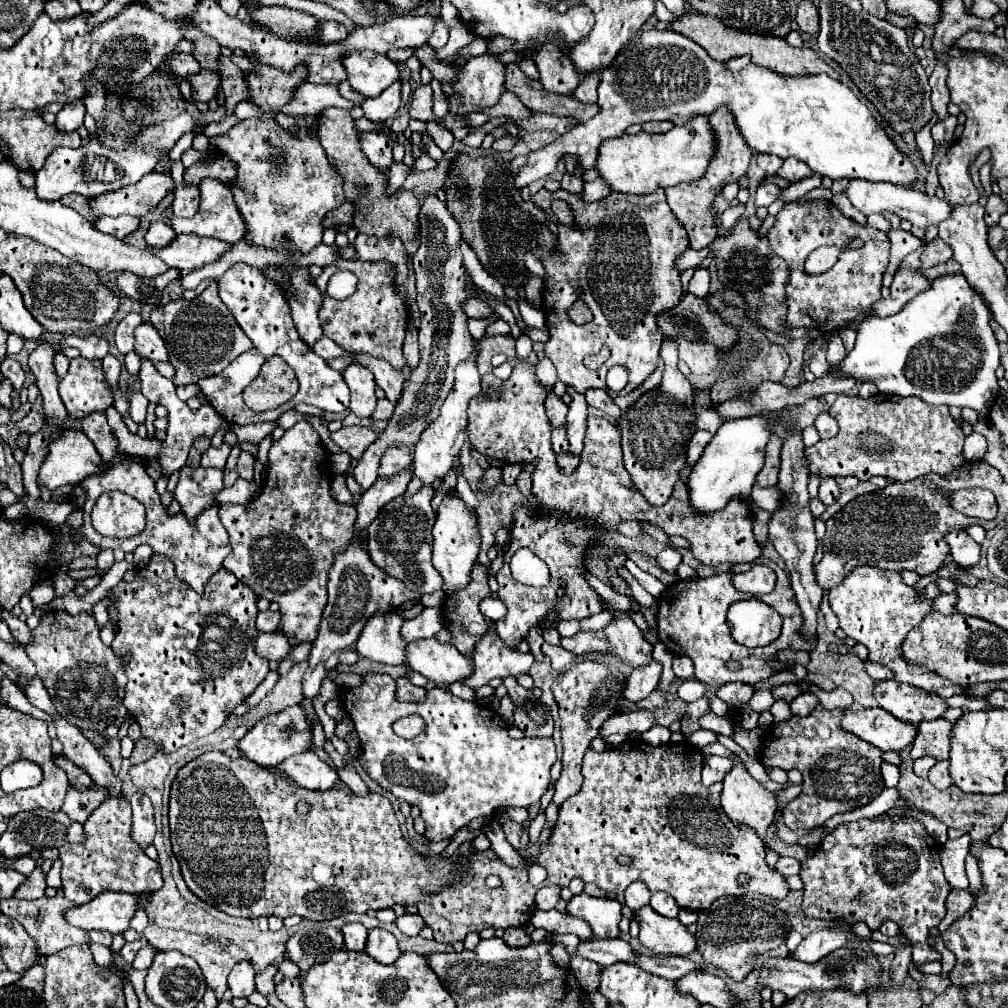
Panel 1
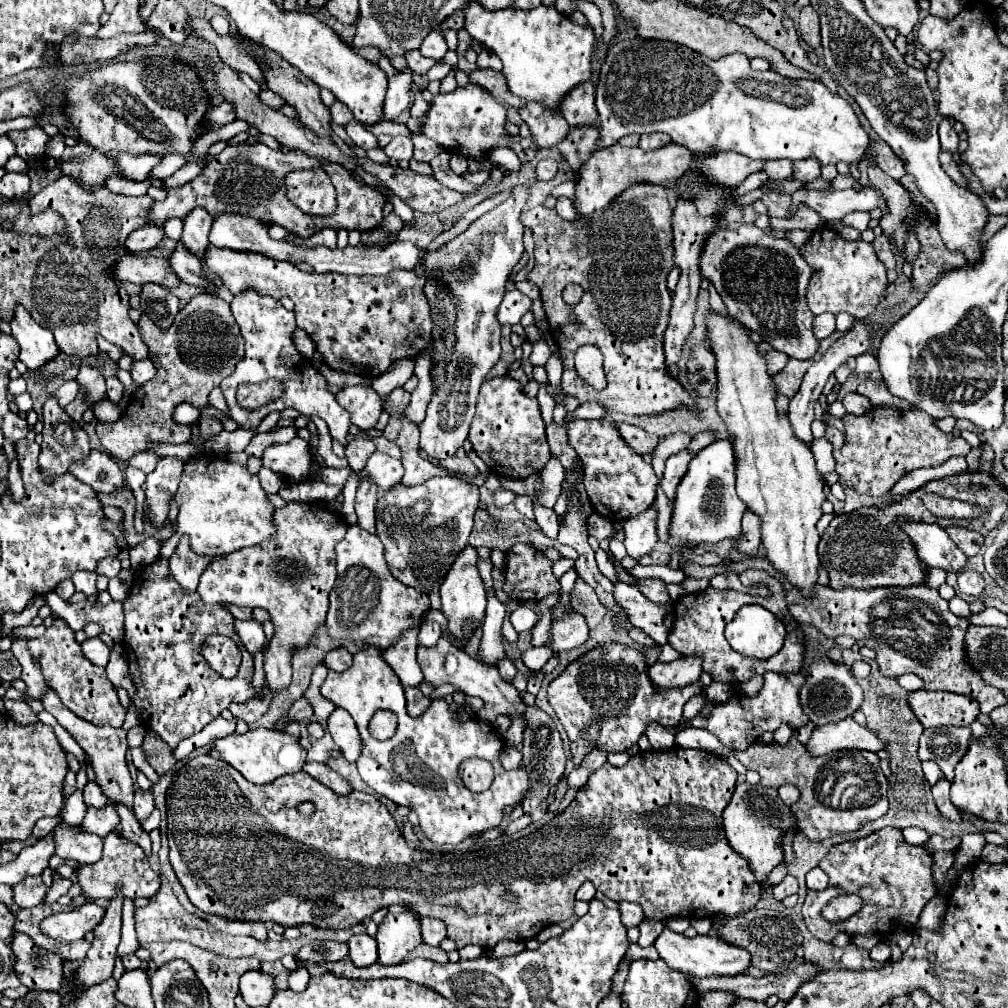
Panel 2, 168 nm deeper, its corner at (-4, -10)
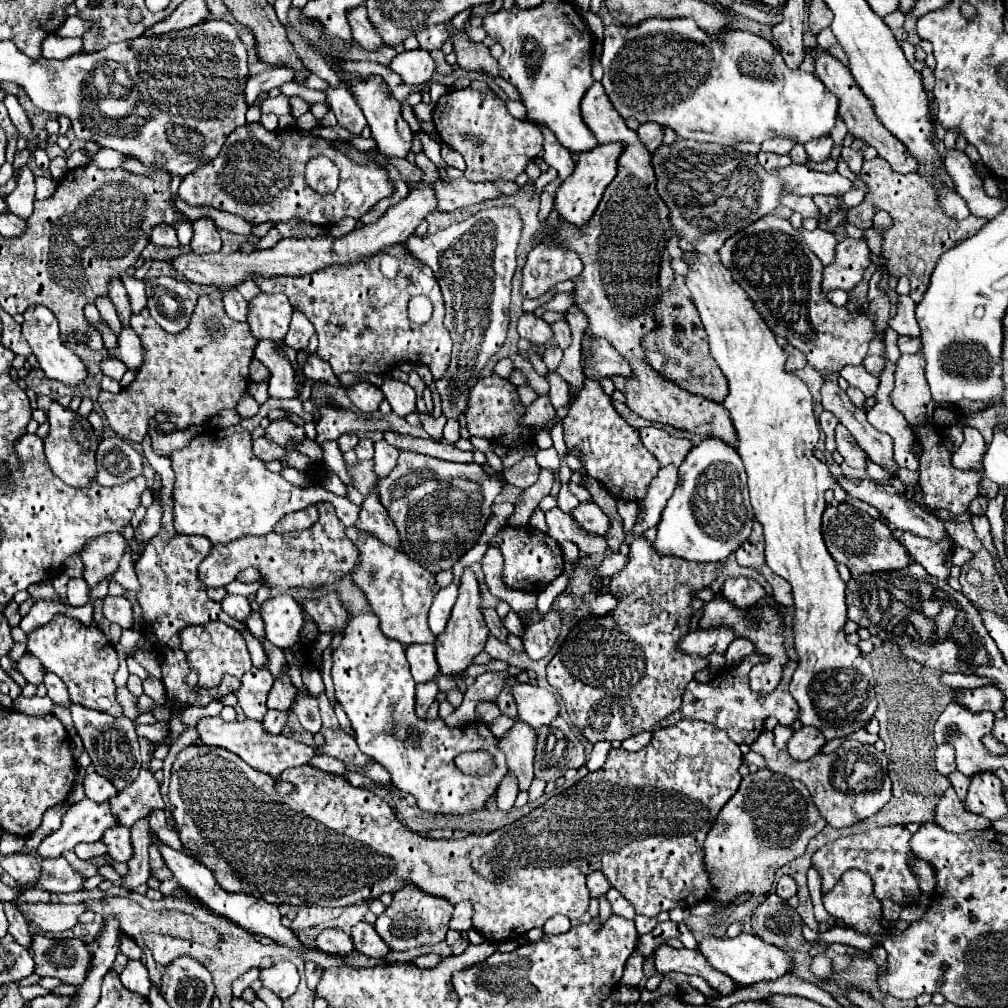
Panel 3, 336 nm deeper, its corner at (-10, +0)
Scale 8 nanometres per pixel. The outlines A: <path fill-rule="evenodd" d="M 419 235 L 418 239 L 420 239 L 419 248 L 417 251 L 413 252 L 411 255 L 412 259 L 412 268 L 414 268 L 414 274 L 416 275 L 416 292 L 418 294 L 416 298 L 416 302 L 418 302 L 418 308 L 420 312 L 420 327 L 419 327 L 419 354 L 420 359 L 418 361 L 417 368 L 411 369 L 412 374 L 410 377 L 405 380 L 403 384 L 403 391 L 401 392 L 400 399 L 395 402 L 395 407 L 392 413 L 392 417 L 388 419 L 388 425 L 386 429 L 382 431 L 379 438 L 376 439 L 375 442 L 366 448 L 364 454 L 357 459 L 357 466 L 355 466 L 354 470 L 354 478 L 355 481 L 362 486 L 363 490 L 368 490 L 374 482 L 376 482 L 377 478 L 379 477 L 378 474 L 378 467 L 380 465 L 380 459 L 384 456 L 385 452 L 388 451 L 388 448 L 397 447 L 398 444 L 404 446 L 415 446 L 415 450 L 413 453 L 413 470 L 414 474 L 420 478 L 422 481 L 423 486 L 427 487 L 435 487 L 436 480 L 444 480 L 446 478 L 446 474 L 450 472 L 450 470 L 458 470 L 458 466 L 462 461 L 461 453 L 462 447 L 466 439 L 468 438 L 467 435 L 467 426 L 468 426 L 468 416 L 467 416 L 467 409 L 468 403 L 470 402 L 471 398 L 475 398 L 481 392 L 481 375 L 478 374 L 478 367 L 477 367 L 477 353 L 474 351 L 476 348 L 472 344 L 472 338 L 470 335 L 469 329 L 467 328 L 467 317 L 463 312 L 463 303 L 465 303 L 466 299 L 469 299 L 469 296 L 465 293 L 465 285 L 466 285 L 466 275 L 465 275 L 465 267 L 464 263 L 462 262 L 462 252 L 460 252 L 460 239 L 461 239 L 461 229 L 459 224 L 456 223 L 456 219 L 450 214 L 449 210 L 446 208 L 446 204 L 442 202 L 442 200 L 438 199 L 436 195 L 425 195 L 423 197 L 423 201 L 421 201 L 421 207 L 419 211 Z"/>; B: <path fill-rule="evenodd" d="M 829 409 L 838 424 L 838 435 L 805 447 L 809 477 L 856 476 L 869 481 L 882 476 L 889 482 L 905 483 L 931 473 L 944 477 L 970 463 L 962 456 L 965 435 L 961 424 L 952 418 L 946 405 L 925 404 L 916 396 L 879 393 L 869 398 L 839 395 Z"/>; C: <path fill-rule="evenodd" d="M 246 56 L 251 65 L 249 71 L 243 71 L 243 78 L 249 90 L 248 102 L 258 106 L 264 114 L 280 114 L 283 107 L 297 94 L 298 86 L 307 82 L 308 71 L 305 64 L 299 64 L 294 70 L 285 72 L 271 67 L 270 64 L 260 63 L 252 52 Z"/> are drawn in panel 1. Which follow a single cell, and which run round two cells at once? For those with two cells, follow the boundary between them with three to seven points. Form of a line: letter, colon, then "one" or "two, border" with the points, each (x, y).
A: two, border (473, 350), (455, 367), (452, 388), (443, 399), (438, 415), (420, 433), (415, 445)
B: one
C: one

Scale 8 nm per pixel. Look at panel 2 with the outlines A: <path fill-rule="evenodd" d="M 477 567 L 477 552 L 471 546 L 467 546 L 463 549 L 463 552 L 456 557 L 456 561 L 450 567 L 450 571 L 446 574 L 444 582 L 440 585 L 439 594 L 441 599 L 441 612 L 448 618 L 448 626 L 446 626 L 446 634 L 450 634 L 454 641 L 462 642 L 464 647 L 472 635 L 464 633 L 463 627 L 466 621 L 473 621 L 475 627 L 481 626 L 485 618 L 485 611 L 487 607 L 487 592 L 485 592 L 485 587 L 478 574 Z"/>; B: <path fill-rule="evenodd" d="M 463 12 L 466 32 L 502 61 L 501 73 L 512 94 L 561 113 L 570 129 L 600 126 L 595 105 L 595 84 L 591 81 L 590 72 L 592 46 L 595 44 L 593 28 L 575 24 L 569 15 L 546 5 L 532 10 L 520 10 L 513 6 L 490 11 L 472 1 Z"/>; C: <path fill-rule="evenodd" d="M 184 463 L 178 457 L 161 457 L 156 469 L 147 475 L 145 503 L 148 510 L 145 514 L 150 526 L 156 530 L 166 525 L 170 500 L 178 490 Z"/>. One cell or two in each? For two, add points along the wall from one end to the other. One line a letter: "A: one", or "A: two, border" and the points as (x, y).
A: one
B: two, border (590, 81), (579, 83), (561, 100), (559, 105), (561, 112)
C: one

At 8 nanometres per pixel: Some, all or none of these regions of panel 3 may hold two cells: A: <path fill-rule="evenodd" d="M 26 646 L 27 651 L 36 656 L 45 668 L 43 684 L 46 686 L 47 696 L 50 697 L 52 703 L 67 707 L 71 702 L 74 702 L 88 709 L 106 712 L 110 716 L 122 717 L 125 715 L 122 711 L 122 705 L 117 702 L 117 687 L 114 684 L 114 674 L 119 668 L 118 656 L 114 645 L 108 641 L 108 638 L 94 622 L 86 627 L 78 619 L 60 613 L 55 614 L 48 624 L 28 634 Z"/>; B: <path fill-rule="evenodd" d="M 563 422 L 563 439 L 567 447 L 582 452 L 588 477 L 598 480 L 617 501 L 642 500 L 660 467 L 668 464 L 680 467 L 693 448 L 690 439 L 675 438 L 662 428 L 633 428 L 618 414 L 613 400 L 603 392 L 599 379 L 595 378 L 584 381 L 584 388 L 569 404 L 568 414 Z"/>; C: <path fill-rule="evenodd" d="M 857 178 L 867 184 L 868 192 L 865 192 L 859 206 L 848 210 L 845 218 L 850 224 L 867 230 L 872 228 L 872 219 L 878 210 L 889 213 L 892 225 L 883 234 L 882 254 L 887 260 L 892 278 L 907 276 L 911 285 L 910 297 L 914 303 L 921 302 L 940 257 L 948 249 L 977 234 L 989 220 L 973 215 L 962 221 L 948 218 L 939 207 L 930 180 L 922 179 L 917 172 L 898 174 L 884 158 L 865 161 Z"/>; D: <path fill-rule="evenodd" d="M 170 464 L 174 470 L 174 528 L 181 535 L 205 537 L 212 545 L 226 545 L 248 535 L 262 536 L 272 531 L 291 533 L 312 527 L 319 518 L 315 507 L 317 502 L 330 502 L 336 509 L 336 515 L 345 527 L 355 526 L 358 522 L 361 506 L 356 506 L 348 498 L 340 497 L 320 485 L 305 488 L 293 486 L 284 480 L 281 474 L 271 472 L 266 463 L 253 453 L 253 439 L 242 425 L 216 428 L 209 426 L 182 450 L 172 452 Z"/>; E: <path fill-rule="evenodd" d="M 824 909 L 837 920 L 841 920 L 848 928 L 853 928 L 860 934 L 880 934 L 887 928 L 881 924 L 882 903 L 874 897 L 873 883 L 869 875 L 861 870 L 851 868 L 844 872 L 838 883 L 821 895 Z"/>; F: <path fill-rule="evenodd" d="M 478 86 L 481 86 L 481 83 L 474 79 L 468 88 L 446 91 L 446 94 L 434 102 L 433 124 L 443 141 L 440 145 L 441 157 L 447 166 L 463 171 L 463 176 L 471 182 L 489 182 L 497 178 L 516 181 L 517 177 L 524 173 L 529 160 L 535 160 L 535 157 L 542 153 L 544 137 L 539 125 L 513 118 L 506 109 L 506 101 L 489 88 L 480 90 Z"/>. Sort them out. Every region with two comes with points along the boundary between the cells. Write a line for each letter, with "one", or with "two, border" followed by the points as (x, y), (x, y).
A: two, border (45, 670), (53, 672), (59, 678), (65, 686), (68, 698), (71, 701)
B: two, border (638, 429), (641, 442), (661, 466)
C: one
D: two, border (314, 505), (311, 504), (301, 510), (290, 511), (276, 523), (274, 526), (275, 530)
E: one
F: two, border (443, 142), (460, 154), (465, 164), (464, 171)

